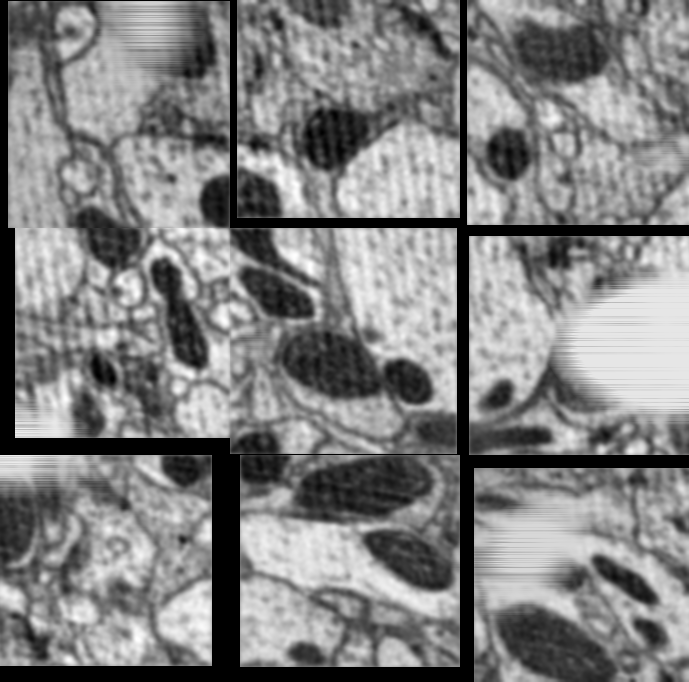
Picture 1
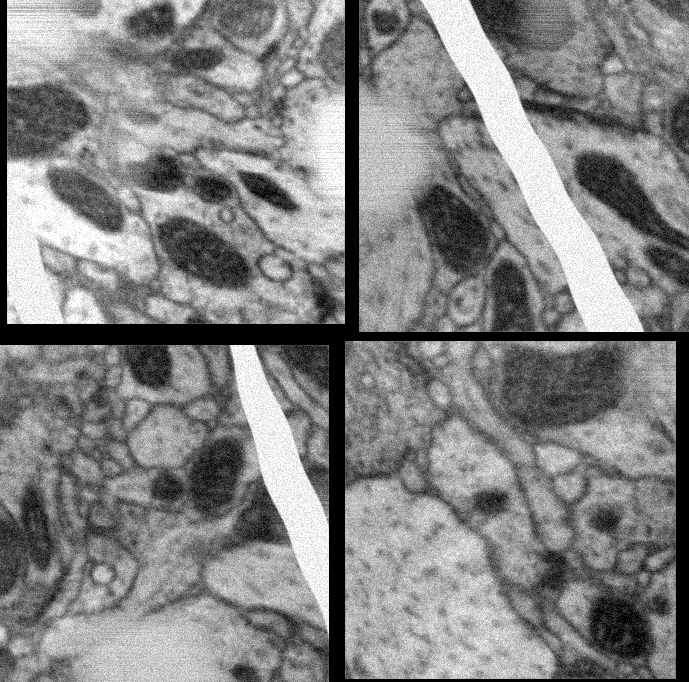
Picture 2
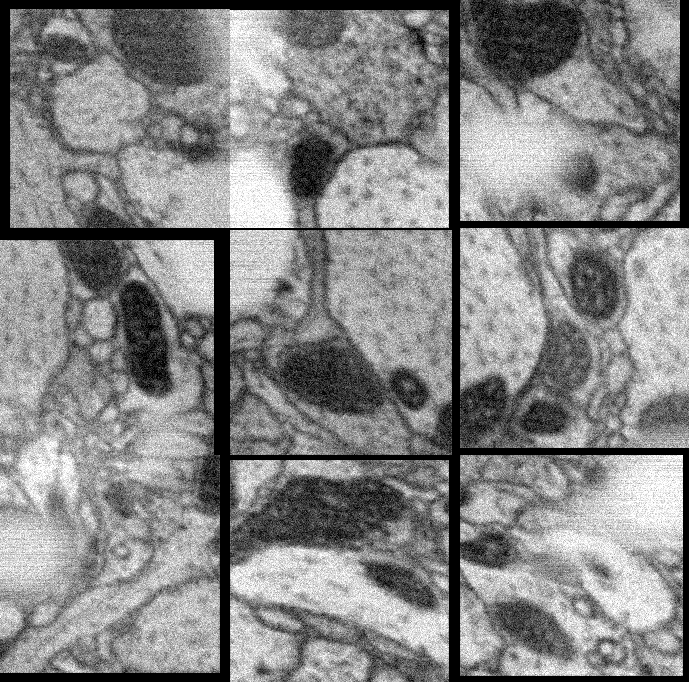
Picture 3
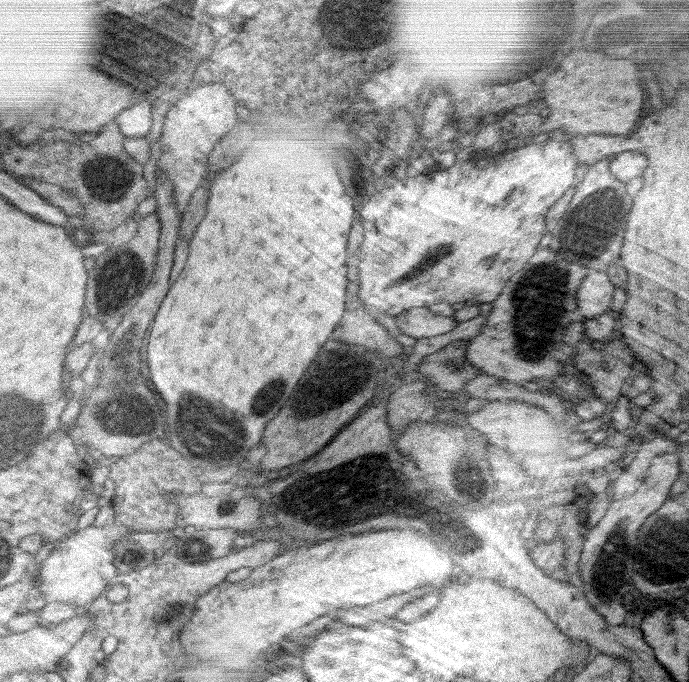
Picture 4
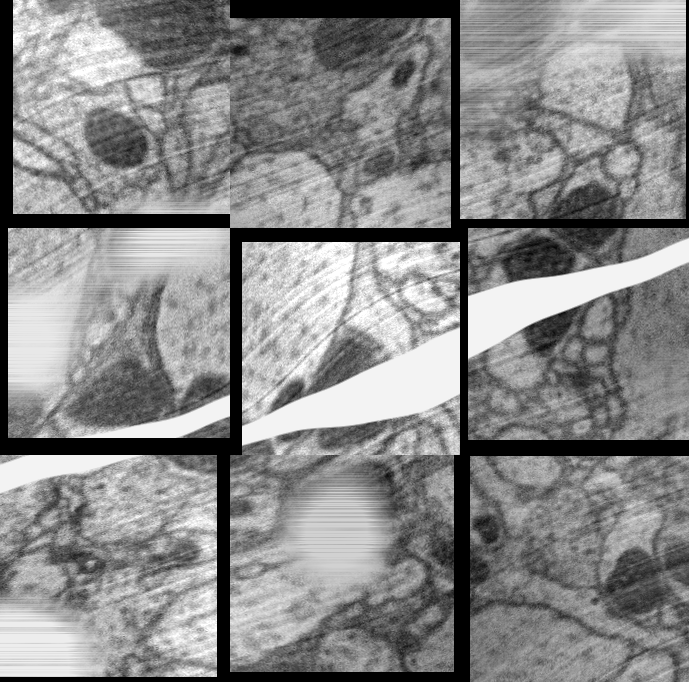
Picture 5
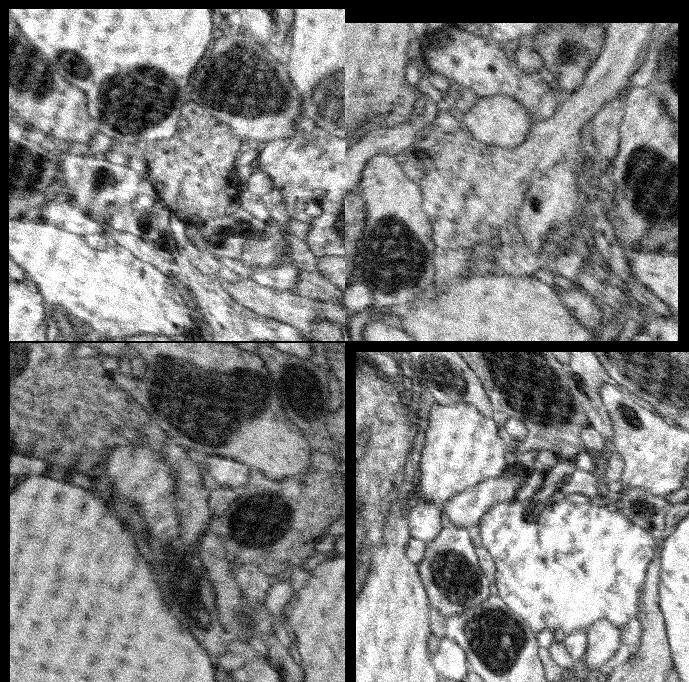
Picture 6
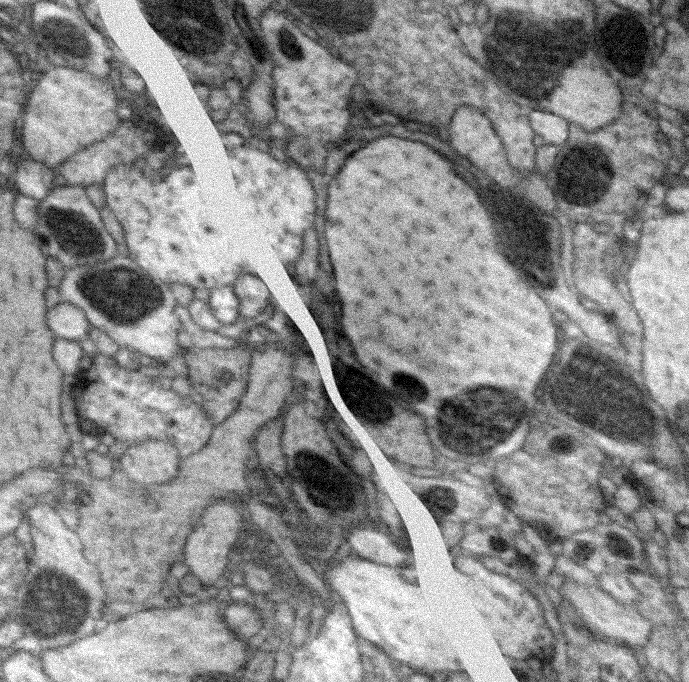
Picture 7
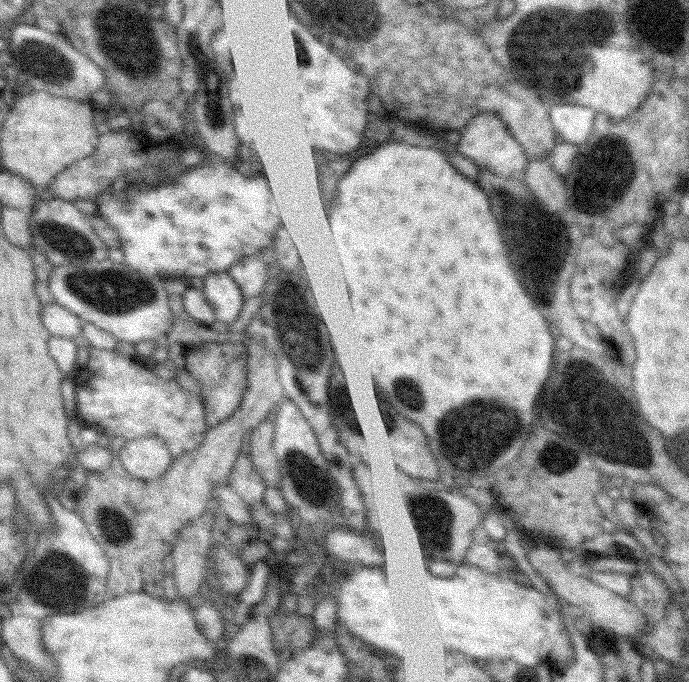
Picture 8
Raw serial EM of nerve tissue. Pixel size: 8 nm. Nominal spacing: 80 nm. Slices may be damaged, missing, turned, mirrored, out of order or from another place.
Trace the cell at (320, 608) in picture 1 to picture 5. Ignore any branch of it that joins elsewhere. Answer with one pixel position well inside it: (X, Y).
(530, 654)

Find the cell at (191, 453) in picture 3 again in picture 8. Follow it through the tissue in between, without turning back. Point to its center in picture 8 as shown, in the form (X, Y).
(148, 458)

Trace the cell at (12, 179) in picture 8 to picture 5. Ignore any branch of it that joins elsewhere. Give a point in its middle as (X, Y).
(622, 159)

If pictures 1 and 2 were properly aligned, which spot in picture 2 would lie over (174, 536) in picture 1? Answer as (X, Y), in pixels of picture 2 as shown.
(157, 560)

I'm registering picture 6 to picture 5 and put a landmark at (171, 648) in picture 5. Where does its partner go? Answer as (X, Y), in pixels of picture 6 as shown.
(158, 322)

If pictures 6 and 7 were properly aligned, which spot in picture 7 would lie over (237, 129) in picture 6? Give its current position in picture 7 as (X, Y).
(596, 441)

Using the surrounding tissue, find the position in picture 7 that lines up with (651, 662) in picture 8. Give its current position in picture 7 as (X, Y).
(639, 664)

